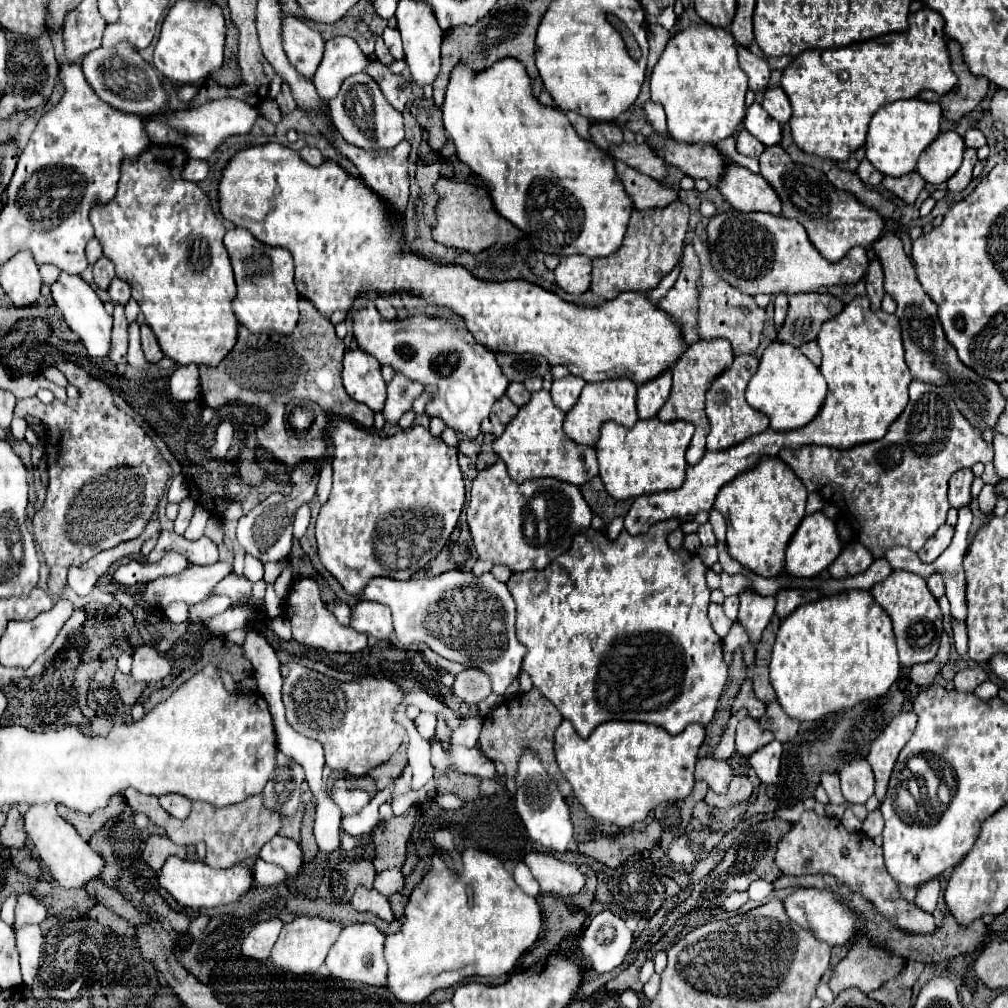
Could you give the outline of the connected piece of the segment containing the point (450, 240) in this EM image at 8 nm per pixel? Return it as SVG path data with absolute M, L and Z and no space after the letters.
M442 177L436 183L436 191L440 193L440 201L436 207L438 223L434 227L434 239L438 239L440 243L448 247L458 247L470 253L480 253L492 247L494 243L518 243L520 239L524 239L524 233L514 223L510 223L508 219L496 213L486 189L476 187L468 181L460 183L460 181Z

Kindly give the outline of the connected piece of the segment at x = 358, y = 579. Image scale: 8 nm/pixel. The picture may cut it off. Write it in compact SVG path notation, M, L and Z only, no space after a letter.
M308 403L310 419L304 423L292 421L294 407L288 411L288 427L296 437L328 435L334 443L334 485L330 499L322 505L316 521L316 541L322 565L340 581L350 595L360 595L368 579L376 575L410 579L446 545L452 529L458 523L464 505L464 481L458 467L456 449L448 447L440 437L434 437L426 427L412 425L392 437L370 435L350 421L326 415L318 405Z

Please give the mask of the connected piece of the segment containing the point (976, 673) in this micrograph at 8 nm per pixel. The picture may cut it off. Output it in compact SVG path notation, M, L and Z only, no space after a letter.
M968 667L964 671L958 671L954 677L954 689L964 693L974 693L974 689L988 679L988 673L982 667Z

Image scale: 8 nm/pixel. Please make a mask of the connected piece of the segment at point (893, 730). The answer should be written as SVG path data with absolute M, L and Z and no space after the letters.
M914 711L896 715L890 721L890 725L882 731L882 735L872 743L872 747L870 747L868 755L866 755L866 761L872 765L872 771L876 775L876 791L874 791L874 795L880 801L886 795L888 779L890 779L892 767L894 767L894 763L898 759L898 753L908 743L914 727L916 727Z

